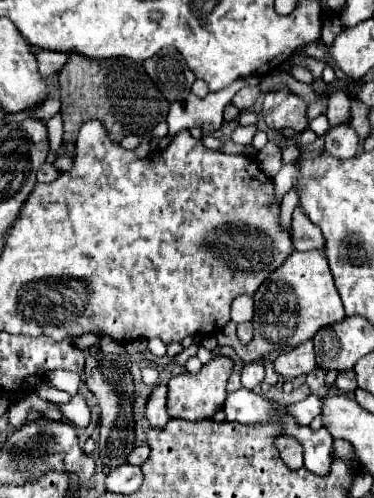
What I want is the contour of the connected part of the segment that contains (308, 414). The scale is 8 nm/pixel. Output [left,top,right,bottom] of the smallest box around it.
[289,394,321,424]

